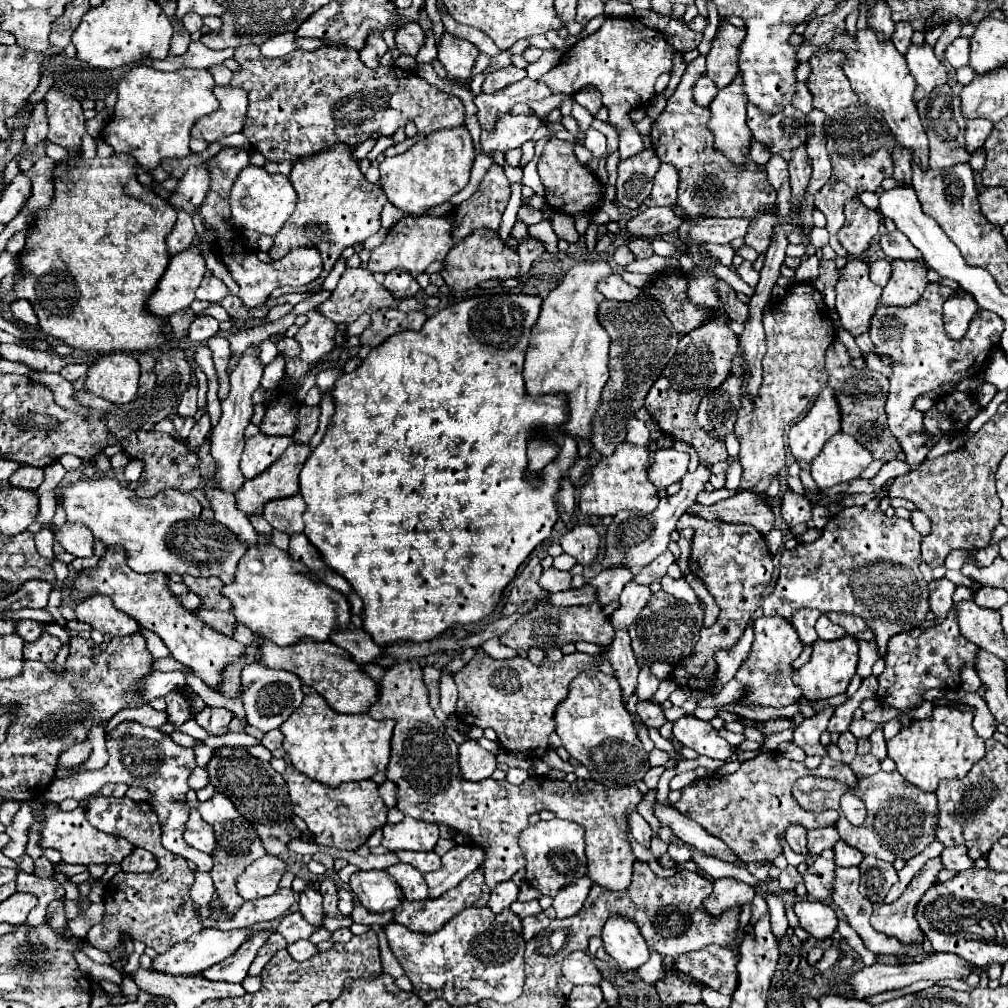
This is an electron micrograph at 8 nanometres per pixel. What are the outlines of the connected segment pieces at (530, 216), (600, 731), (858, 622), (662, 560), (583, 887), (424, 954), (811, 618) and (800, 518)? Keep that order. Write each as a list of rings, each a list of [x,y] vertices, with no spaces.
[[[521,207],[517,217],[519,217],[519,219],[523,219],[523,223],[527,223],[527,225],[535,225],[535,223],[541,223],[541,221],[543,221],[543,211]]]
[[[587,671],[573,679],[569,695],[555,709],[557,735],[567,753],[591,771],[601,785],[635,785],[649,771],[649,755],[637,737],[615,677]]]
[[[827,613],[827,615],[835,625],[841,625],[849,635],[857,635],[867,629],[865,621],[857,615],[845,615],[845,613]]]
[[[671,551],[661,553],[657,559],[653,559],[649,565],[645,565],[645,569],[641,569],[641,573],[637,573],[635,581],[641,585],[651,585],[653,581],[661,581],[667,573],[667,567],[675,561],[675,557],[671,555]]]
[[[581,877],[573,885],[565,885],[565,889],[561,889],[561,893],[557,893],[557,897],[553,899],[553,909],[557,911],[557,919],[567,919],[577,915],[583,907],[583,901],[591,885],[593,883],[589,883],[587,877]]]
[[[487,905],[485,907],[469,907],[457,917],[449,919],[437,933],[413,933],[411,929],[405,929],[403,925],[391,923],[385,927],[389,947],[393,949],[393,955],[405,969],[405,975],[413,983],[413,993],[421,997],[425,1003],[433,999],[445,999],[451,1007],[465,1007],[473,1005],[479,999],[495,999],[499,1003],[511,1003],[515,1001],[525,983],[525,939],[521,937],[521,917],[515,917],[511,909],[505,909],[501,913],[493,913]]]
[[[801,609],[795,613],[793,617],[793,627],[795,631],[799,633],[799,639],[805,643],[805,645],[811,645],[817,641],[817,633],[815,633],[815,621],[819,619],[819,611],[817,609]]]
[[[787,491],[783,495],[781,515],[789,527],[795,527],[799,523],[809,523],[811,521],[811,503],[805,497],[801,497],[793,491]]]

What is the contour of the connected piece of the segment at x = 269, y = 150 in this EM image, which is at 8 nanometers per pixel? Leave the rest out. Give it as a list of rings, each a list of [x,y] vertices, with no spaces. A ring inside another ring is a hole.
[[[241,45],[235,51],[235,61],[241,69],[233,73],[231,85],[249,93],[249,115],[243,125],[243,135],[251,141],[267,161],[297,161],[319,149],[327,149],[333,143],[359,145],[363,137],[393,135],[397,127],[403,127],[409,119],[415,121],[421,133],[459,127],[465,121],[465,107],[459,99],[441,93],[437,87],[419,79],[415,73],[405,73],[395,67],[369,69],[361,63],[359,53],[353,49],[319,47],[317,51],[295,51],[285,57],[263,57],[257,45]]]

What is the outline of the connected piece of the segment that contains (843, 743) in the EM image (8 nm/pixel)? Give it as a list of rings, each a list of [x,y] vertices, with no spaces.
[[[849,731],[841,733],[837,745],[839,745],[841,753],[843,753],[843,763],[851,763],[853,757],[857,755],[857,739],[853,737],[853,733],[849,733]]]

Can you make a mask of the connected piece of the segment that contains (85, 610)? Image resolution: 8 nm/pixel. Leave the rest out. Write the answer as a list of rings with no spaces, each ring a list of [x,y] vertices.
[[[93,595],[75,607],[77,621],[91,625],[103,635],[133,635],[139,631],[139,623],[129,615],[115,609],[113,601],[105,595]]]

